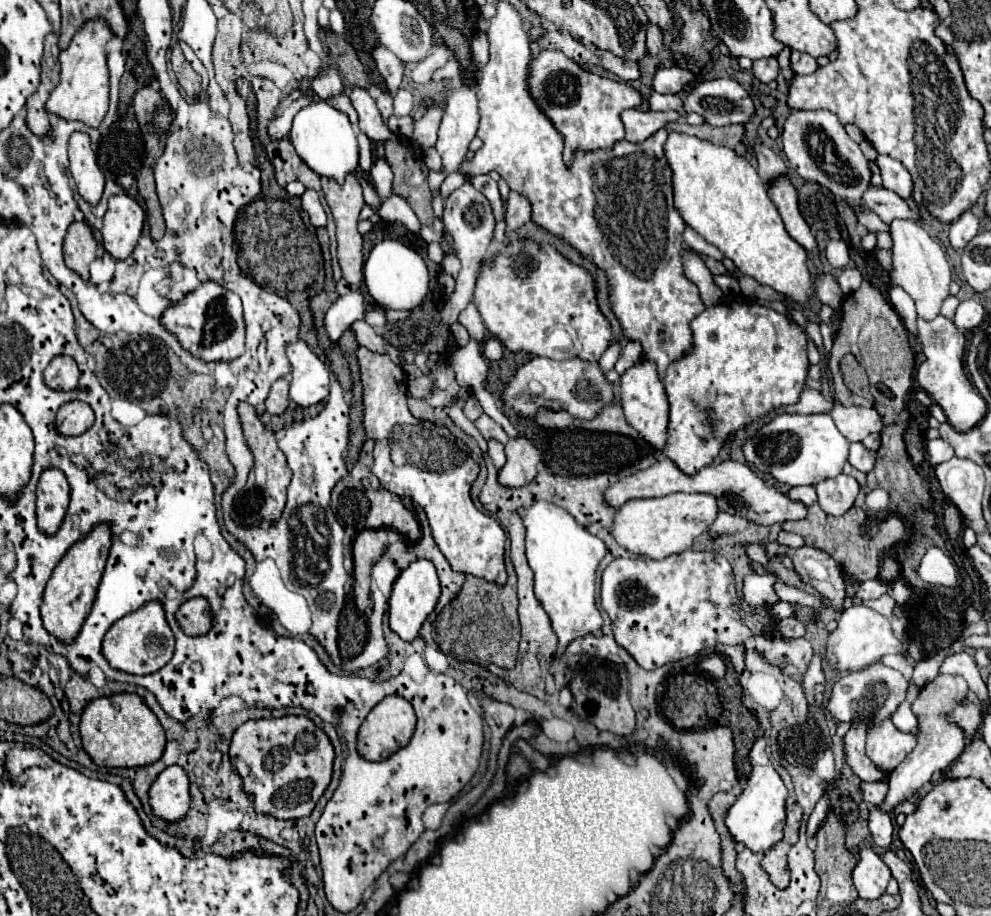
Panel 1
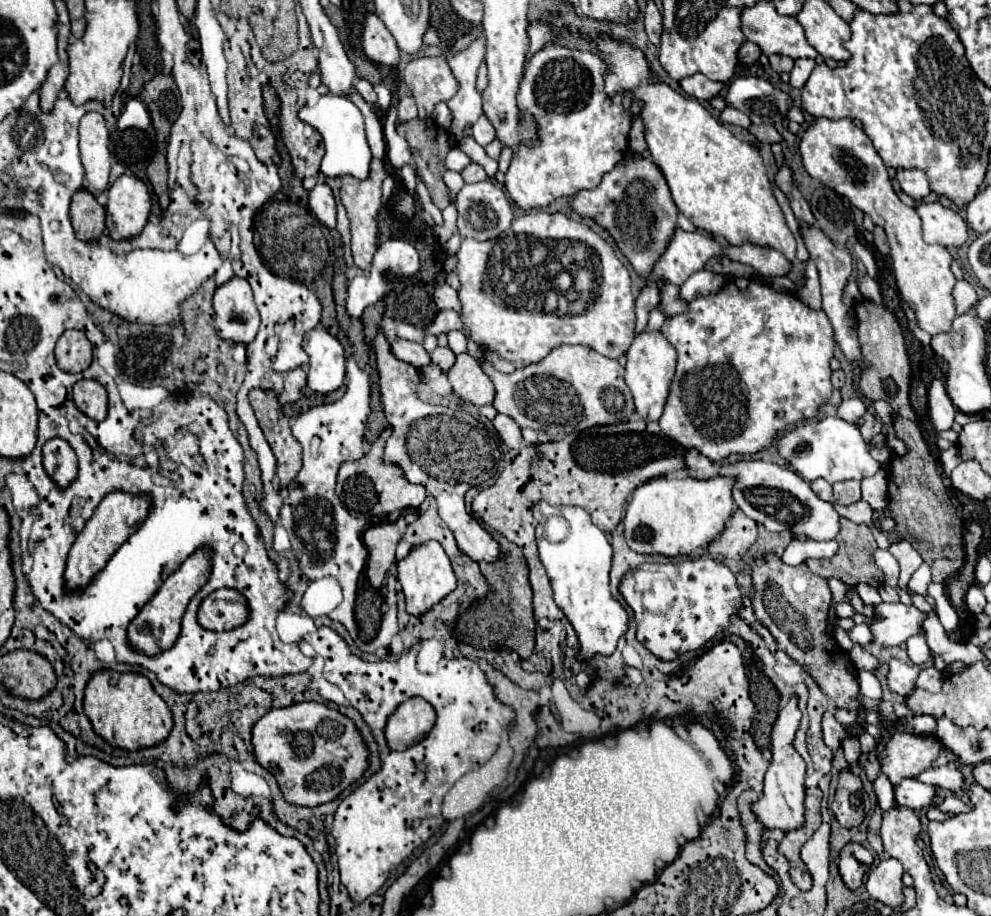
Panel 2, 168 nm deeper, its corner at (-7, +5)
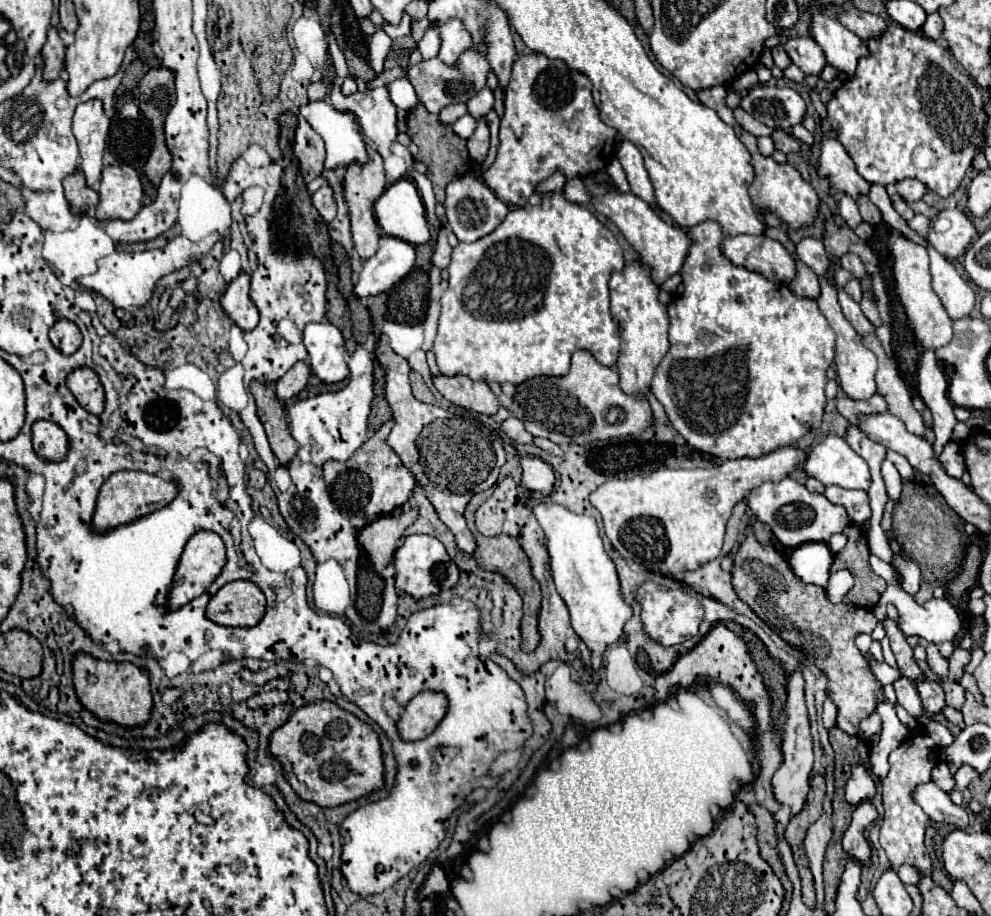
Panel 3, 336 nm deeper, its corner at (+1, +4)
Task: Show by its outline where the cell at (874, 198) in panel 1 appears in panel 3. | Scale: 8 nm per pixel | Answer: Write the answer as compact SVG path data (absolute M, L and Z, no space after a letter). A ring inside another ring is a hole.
M945 209L929 221L927 241L945 257L961 257L975 235L973 223L959 209Z

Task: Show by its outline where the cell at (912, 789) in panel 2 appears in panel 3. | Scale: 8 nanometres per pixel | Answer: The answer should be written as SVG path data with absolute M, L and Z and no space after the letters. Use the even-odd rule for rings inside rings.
M933 783L917 785L911 791L911 797L917 805L921 805L925 815L929 815L933 821L943 821L943 823L949 823L949 825L961 827L961 829L965 829L969 825L969 815L965 811L965 807L955 805L949 799L949 795Z

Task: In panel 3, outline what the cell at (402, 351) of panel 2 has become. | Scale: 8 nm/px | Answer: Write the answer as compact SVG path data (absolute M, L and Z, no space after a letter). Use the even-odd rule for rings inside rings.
M463 373L433 375L433 385L447 401L459 407L485 415L495 415L499 409L499 399L493 395L489 385L485 381L475 381Z

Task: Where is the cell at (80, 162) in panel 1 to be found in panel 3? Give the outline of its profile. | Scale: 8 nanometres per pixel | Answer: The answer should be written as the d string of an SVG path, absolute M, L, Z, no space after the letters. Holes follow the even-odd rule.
M87 101L75 109L73 135L79 145L81 165L79 171L85 175L87 185L93 187L101 179L101 157L107 145L109 119L103 113L101 101Z

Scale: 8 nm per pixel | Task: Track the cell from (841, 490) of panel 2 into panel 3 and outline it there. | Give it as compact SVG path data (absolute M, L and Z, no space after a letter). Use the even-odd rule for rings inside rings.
M827 487L823 495L835 505L843 505L847 509L853 525L861 525L865 519L871 517L869 499L867 499L865 491L849 491L843 487Z

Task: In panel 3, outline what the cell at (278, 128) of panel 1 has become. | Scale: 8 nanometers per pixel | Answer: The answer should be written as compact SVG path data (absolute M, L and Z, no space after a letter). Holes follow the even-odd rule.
M333 77L331 83L329 83L329 99L331 99L331 105L333 107L341 107L341 111L353 111L357 117L359 117L359 123L361 123L361 133L365 135L367 141L371 141L377 151L381 153L383 159L387 159L391 155L391 145L395 141L395 135L397 135L397 119L395 119L395 105L389 97L389 91L387 87L377 87L369 92L355 93L355 95L343 95L341 93L341 79L339 77Z

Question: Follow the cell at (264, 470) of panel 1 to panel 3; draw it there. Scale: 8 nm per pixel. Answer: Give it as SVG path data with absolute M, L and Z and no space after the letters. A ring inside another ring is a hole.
M253 381L249 385L249 391L255 397L257 415L259 415L261 423L263 423L263 427L267 431L267 439L269 439L271 451L275 453L279 463L285 467L295 457L299 445L289 433L289 425L285 421L283 405L275 397L273 387L267 387L267 385L259 383L259 381Z

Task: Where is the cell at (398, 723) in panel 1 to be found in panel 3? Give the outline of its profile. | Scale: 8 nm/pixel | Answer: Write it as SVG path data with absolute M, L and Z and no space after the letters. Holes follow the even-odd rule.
M423 691L415 695L397 721L397 731L403 741L419 741L435 731L447 711L447 699L441 693Z

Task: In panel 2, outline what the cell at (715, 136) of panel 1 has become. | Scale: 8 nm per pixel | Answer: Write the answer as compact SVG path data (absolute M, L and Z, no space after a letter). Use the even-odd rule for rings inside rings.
M751 124L749 132L765 144L773 144L773 142L783 142L783 136L777 132L777 128L773 124Z

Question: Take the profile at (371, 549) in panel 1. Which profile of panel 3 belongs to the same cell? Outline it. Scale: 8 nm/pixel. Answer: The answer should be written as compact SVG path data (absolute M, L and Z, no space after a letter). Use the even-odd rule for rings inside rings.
M405 507L399 517L379 517L359 531L357 541L369 555L375 573L381 573L391 563L399 539L403 537L405 529L415 523L415 519L417 509Z

